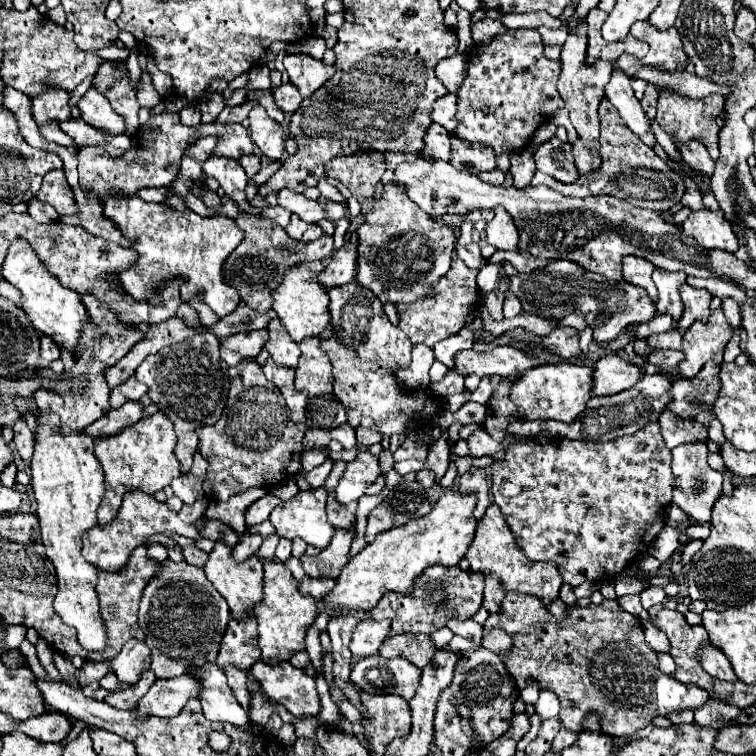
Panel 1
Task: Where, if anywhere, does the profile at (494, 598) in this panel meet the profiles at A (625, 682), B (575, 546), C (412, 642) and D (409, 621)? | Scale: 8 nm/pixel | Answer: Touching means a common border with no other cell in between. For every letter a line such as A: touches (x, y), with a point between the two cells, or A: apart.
A: touches (501, 605)
B: apart
C: apart
D: touches (482, 588)

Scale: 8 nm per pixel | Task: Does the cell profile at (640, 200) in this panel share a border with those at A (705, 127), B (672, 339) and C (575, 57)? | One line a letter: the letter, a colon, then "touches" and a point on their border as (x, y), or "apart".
A: apart
B: apart
C: touches (599, 123)

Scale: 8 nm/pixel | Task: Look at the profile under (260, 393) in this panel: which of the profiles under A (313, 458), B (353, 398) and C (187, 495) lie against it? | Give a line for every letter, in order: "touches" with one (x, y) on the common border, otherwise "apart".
A: touches (300, 461)
B: apart
C: touches (205, 471)

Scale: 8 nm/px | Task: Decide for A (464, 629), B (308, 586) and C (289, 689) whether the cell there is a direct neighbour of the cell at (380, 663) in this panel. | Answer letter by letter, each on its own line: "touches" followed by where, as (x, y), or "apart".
A: apart
B: apart
C: apart

